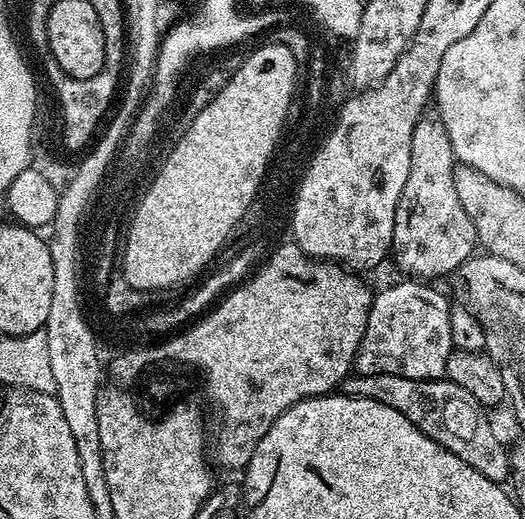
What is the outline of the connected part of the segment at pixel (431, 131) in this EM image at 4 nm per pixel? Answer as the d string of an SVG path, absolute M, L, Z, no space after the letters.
M436 110L424 111L418 118L418 126L414 126L414 138L410 138L410 174L406 178L406 186L402 186L402 198L398 198L394 214L391 255L394 260L396 256L396 264L404 271L405 277L432 282L435 276L448 276L451 272L453 275L477 251L474 222L470 222L470 214L462 210L462 202L458 200L458 186L454 184L457 167L456 151L452 149L450 134L446 134L446 122Z

